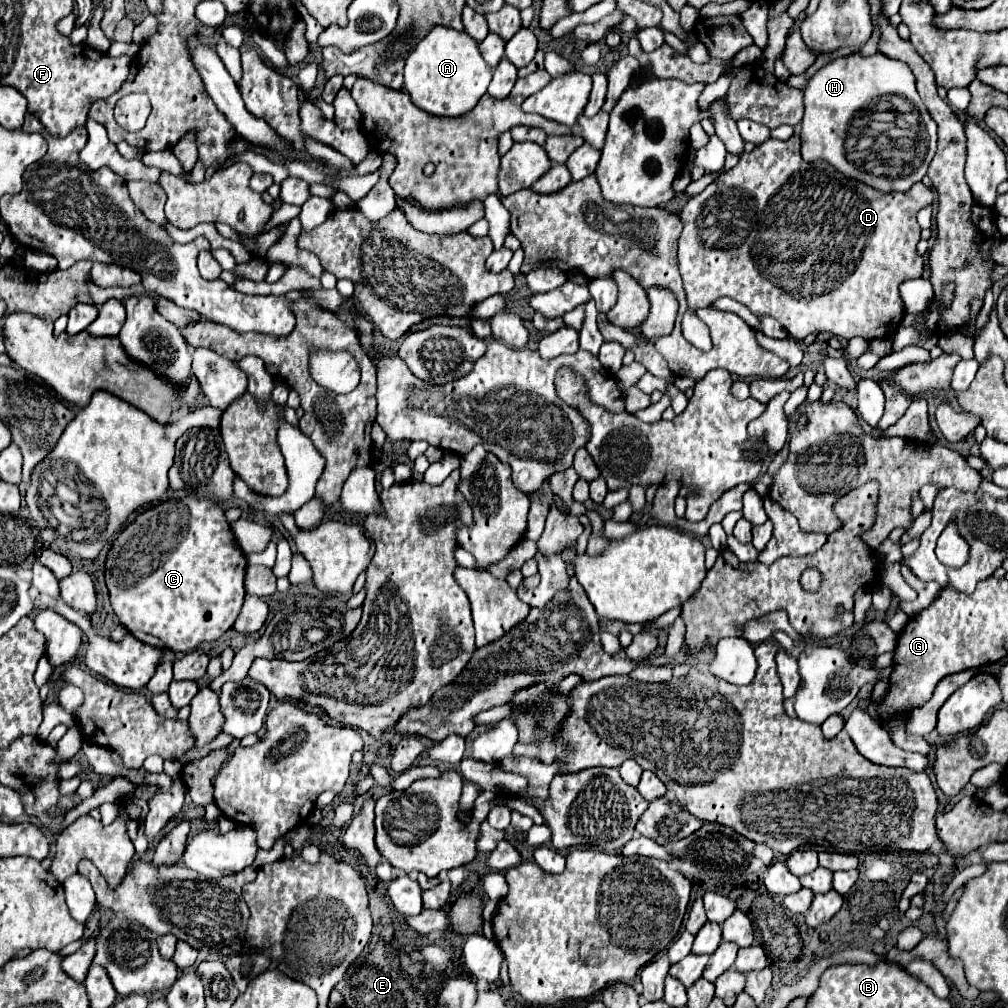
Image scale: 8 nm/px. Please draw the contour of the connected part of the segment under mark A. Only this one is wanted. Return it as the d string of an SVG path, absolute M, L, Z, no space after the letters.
M438 27L432 29L432 33L428 33L428 37L410 53L404 79L404 91L412 97L416 107L436 117L462 117L474 109L486 93L492 79L492 67L482 61L478 43L468 37L466 31Z

